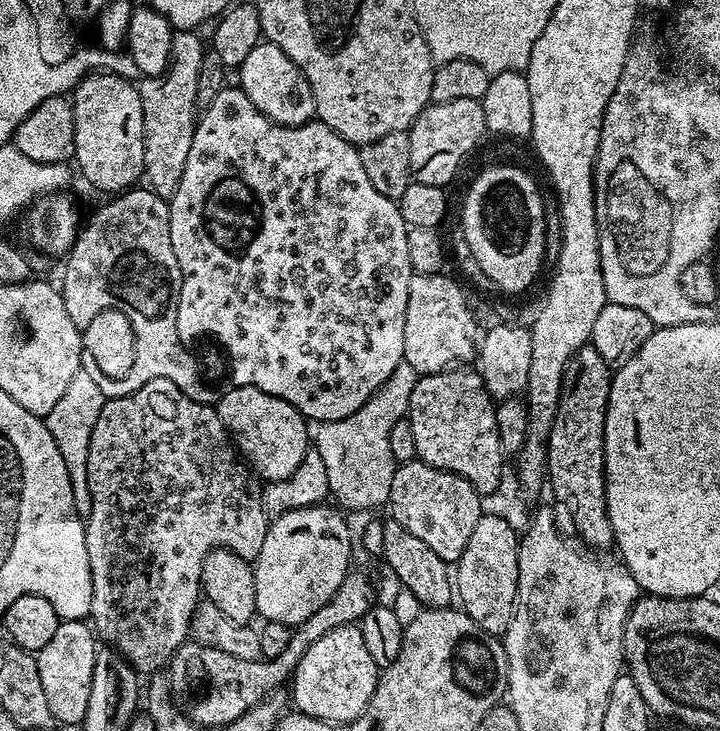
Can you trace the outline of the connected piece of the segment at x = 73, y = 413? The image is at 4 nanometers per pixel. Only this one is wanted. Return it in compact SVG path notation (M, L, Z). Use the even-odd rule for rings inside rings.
M81 370L70 378L70 386L66 386L62 398L54 405L54 410L46 417L46 423L58 450L62 454L62 462L66 462L66 474L70 478L72 497L76 512L81 518L90 514L90 490L86 482L86 454L90 454L90 434L94 434L94 422L98 422L98 414L102 414L105 402L102 390L94 383L94 378Z

